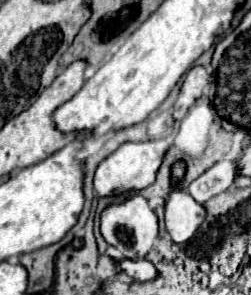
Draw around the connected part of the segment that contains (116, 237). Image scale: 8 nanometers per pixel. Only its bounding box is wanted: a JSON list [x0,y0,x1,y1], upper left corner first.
[100,193,158,259]

